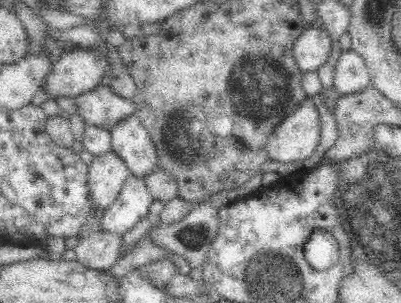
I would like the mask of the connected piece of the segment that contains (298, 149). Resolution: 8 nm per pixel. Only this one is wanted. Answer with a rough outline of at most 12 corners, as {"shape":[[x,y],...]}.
{"shape":[[301,100],[266,138],[271,161],[309,159],[321,115]]}

